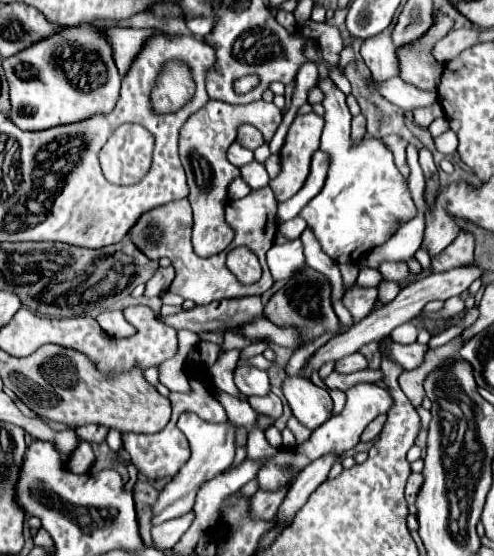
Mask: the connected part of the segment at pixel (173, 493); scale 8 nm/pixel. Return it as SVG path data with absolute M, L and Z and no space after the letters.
M184 412L178 419L177 427L190 441L192 457L180 469L180 475L176 475L164 487L164 491L160 493L156 505L152 507L152 511L154 511L152 523L154 525L190 513L192 507L194 507L194 497L196 497L196 491L200 489L200 483L216 477L220 471L226 471L232 465L232 459L234 459L234 449L236 449L234 447L234 425L230 421L228 423L210 425L208 422L201 422L201 419L196 414Z

